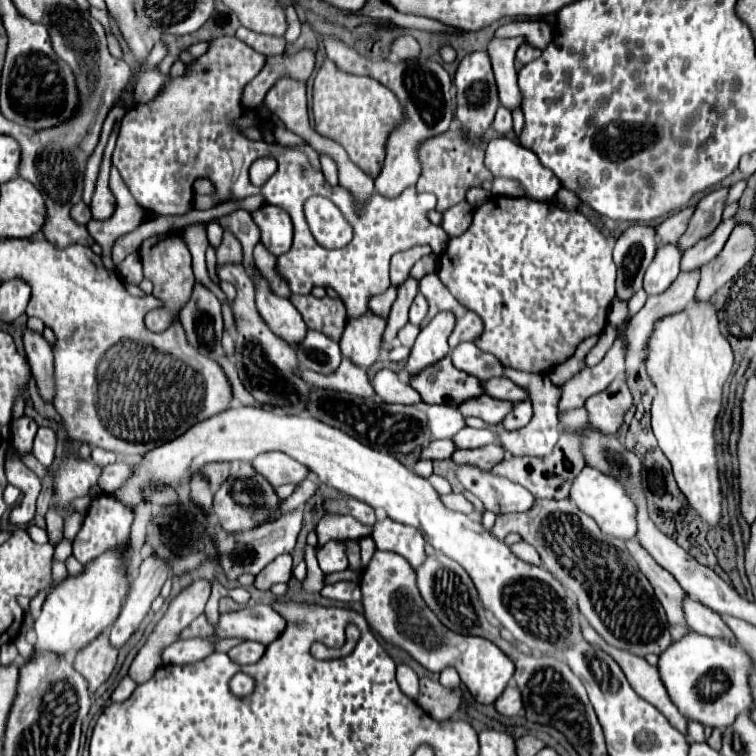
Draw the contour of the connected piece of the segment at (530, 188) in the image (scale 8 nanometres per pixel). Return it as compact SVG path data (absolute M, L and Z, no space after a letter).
M499 136L499 138L493 138L489 144L487 144L487 150L485 150L485 166L493 172L493 176L505 176L505 178L515 178L527 192L527 198L533 198L533 200L541 200L541 202L551 202L553 196L557 194L557 190L561 188L561 182L559 178L555 180L555 174L545 168L537 154L523 148L521 144L505 138L505 136Z

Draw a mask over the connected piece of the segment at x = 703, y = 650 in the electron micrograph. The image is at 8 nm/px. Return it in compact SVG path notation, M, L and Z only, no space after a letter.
M689 632L659 654L657 668L671 702L687 720L721 728L733 724L735 716L747 712L753 704L749 692L749 674L753 672L753 664L739 644L731 646L725 644L725 640Z

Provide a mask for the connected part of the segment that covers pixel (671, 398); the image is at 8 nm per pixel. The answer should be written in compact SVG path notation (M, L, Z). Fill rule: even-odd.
M693 302L681 312L657 320L645 366L657 390L651 404L651 426L659 448L671 462L689 504L707 524L715 526L721 520L721 484L713 430L721 410L723 384L733 368L733 352L721 334L717 308L711 302Z

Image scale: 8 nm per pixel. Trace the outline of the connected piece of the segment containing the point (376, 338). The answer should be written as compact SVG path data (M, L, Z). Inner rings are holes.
M365 312L359 318L349 318L339 342L343 356L353 360L361 368L369 368L381 354L383 330L385 318L373 316L373 312Z

